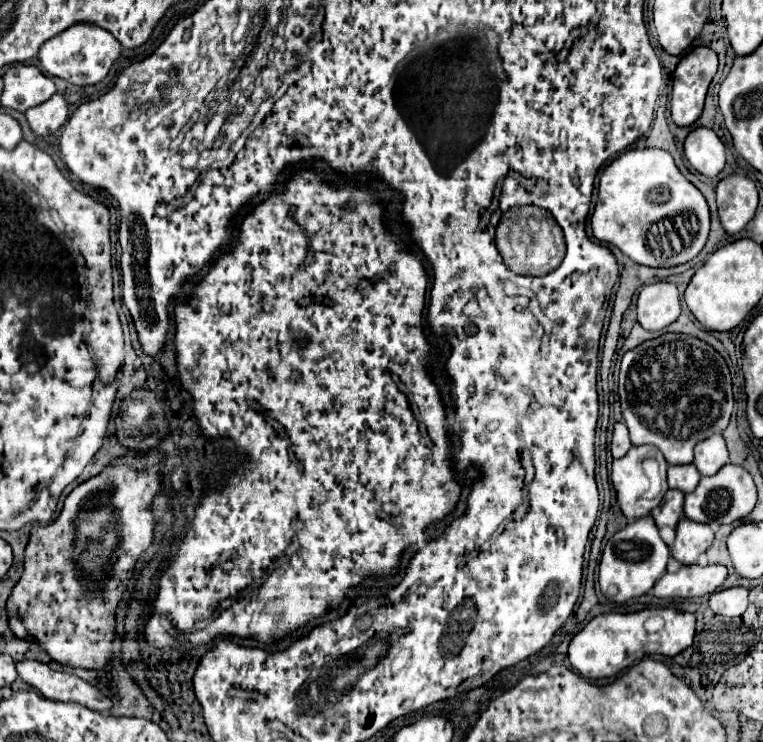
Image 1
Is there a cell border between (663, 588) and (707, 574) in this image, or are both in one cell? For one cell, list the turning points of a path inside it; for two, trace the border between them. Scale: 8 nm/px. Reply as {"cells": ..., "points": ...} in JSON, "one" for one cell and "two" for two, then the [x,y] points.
{"cells":"one","points":[[685,582]]}

